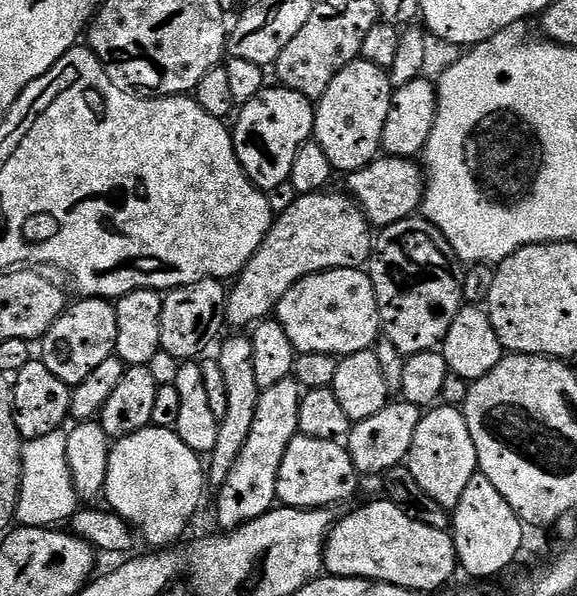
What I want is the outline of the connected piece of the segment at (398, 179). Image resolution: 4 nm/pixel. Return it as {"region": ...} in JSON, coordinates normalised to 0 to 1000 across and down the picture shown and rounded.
{"region":[[[659,260],[643,275],[619,284],[600,297],[601,315],[610,336],[636,362],[645,384],[662,386],[681,379],[681,372],[707,369],[733,347],[737,289],[718,267],[702,262]]]}

